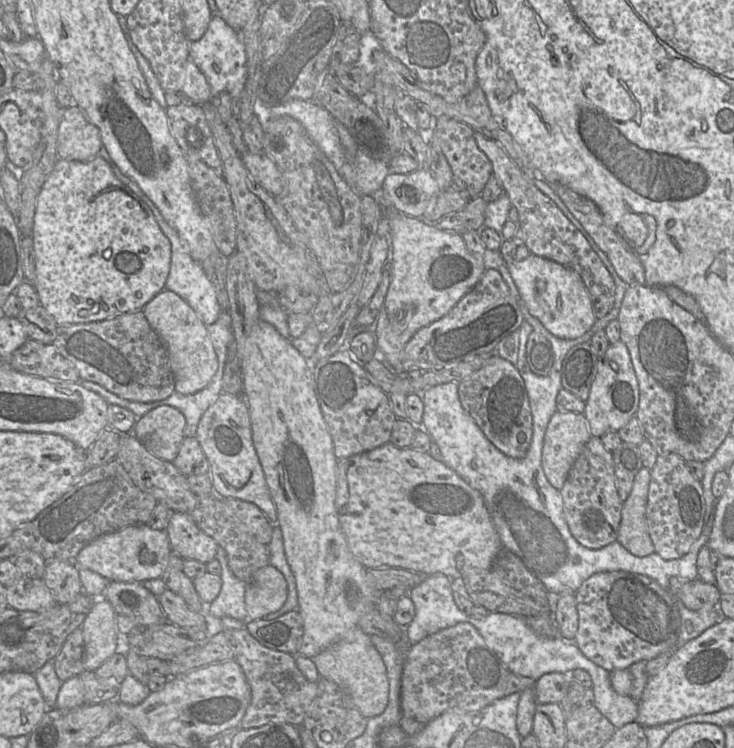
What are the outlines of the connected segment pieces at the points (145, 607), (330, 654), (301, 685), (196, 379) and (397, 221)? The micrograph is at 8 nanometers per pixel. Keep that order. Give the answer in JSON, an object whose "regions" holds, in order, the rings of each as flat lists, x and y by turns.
{"regions":[[[110,581,104,597,117,614,131,618,137,626,148,627,166,621,158,597,141,582]],[[360,627,353,628,343,638,311,658,320,678,336,683,352,699,367,719,384,712,389,700,389,681,386,666,370,636]],[[244,627,224,631,233,645,235,661,251,690,251,701,239,728,258,728,268,723,303,726,306,713,318,692,318,683,308,681,298,669,294,656,261,645]],[[163,289,144,306,143,313,167,349,175,391,191,395,207,387,217,372,218,358,207,326,189,303,177,293]],[[396,210,386,214,388,237,393,257,391,282,377,320,370,329,375,335,376,346,385,357,385,363,392,372,405,376,401,362,402,351,407,342,421,328,444,317,480,280,486,270,485,261,479,255,473,255,466,248,462,235,441,230,436,223,429,223,421,218,406,216]]]}

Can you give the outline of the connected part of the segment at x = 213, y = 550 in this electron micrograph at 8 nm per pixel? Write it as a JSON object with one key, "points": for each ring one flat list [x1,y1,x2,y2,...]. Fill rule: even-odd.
{"points":[[172,512,165,531,172,553,182,559,206,564,216,557,219,545,206,535,189,515]]}

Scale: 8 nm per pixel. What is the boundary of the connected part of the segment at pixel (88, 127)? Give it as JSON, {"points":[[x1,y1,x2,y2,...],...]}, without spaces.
{"points":[[74,104,64,110,56,142,58,159,87,161,98,155,102,146,99,129,87,119,80,107]]}

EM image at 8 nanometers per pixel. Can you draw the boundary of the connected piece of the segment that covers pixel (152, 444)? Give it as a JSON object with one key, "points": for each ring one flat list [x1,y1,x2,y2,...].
{"points":[[161,405,137,417,132,434,155,456,173,462,184,440,186,419,175,407]]}

